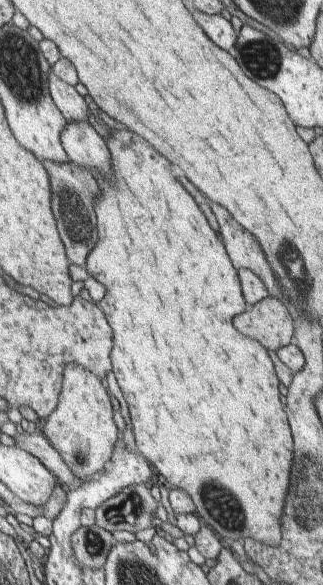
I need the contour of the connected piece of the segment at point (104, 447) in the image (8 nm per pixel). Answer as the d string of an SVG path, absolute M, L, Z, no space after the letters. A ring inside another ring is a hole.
M73 362L65 366L58 404L46 419L43 434L76 475L77 481L101 473L120 443L121 433L113 420L114 410L109 396L101 378L92 371Z

